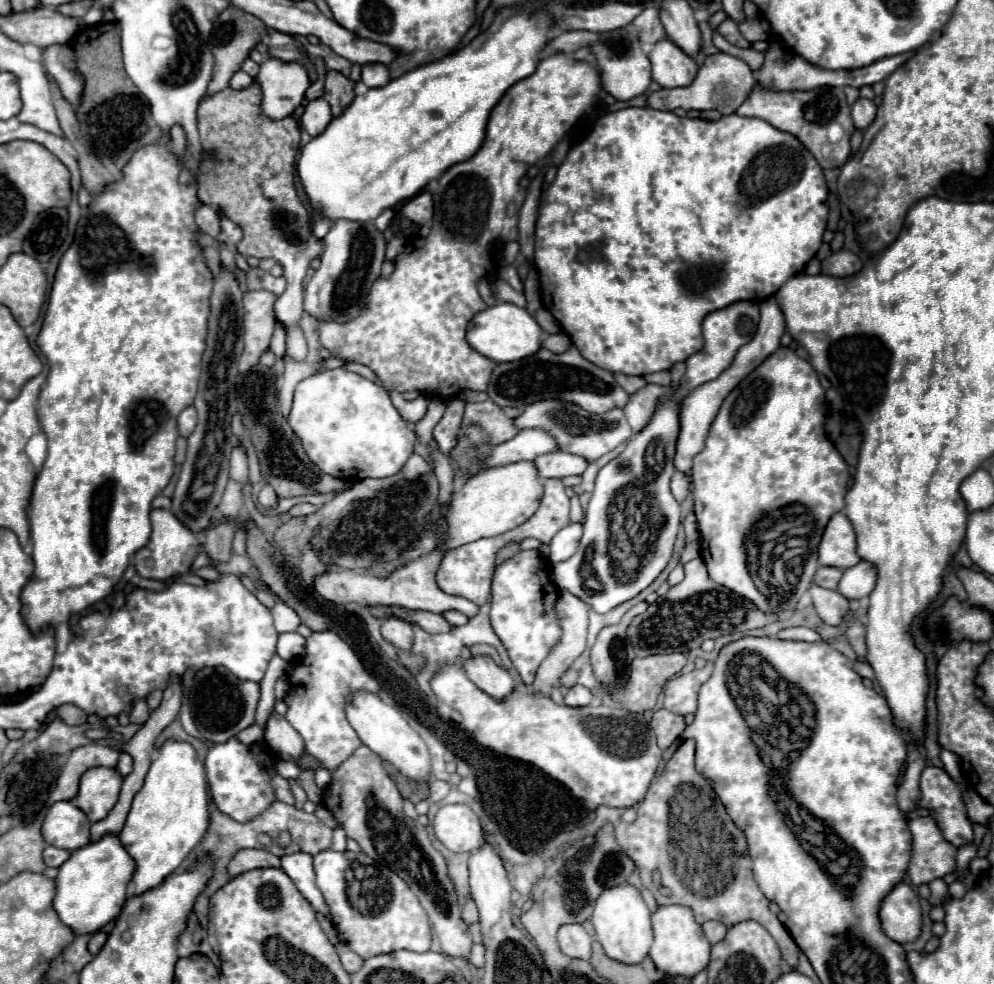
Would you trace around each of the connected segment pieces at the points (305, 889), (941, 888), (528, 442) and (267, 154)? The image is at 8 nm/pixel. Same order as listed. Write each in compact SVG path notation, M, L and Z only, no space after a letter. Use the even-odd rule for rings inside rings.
M299 851L299 853L291 853L291 855L283 855L281 857L281 869L293 879L295 887L301 891L301 895L325 917L331 919L327 905L323 901L321 891L315 887L315 871L313 871L313 857Z
M935 879L929 883L929 887L931 887L931 897L929 897L931 905L941 905L943 897L947 895L947 883L943 879Z
M523 429L511 441L495 445L483 463L485 469L491 469L517 461L533 461L535 457L551 451L557 451L557 443L549 433L539 429Z
M251 83L247 89L223 89L213 97L205 97L197 109L197 127L201 135L203 151L209 155L203 159L199 167L199 199L233 223L237 223L243 231L241 241L237 243L237 251L243 257L273 257L283 267L283 277L287 279L287 291L275 303L275 317L287 325L287 355L295 361L303 361L307 357L307 341L299 329L299 319L303 313L303 277L309 269L309 263L321 255L323 243L317 243L311 233L311 217L307 205L295 191L295 159L299 147L299 123L293 117L285 117L281 121L267 119L261 109L261 91L257 83Z

